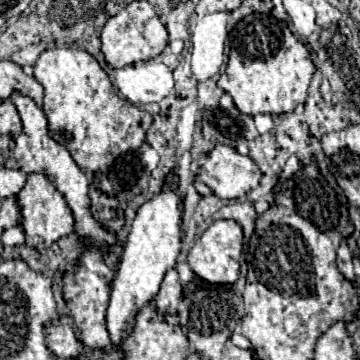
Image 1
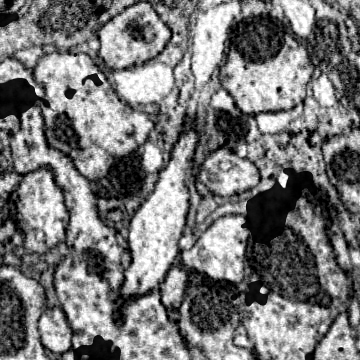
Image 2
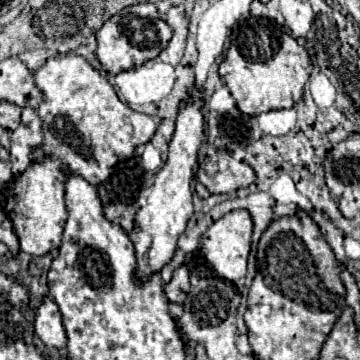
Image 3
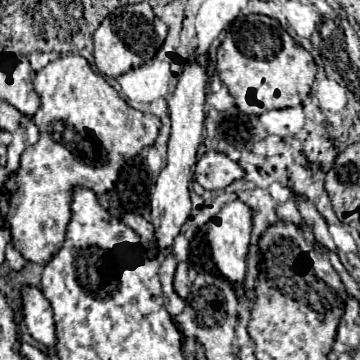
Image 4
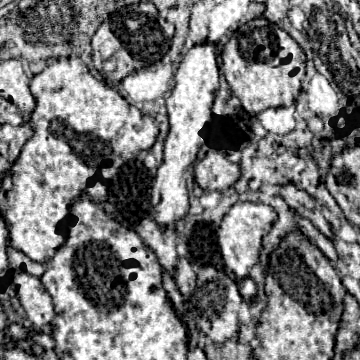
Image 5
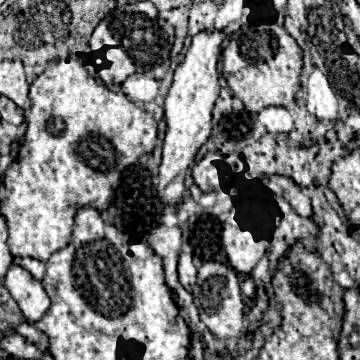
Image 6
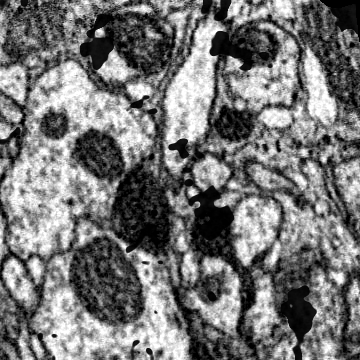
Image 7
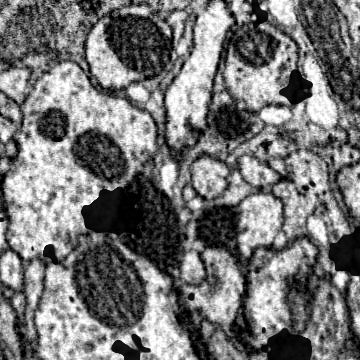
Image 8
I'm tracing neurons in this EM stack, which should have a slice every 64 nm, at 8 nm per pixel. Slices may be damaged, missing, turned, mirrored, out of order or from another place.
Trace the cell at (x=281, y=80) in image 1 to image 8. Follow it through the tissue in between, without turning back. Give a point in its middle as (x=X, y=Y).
(x=262, y=68)

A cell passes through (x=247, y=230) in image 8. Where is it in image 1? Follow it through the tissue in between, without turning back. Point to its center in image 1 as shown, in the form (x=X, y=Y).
(x=215, y=257)

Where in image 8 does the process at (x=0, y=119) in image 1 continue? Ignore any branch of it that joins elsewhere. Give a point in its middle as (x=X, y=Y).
(x=9, y=109)

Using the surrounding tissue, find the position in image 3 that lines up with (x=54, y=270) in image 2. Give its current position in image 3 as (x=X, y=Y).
(x=54, y=270)

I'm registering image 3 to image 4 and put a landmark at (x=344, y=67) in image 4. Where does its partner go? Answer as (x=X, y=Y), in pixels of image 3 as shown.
(x=335, y=64)

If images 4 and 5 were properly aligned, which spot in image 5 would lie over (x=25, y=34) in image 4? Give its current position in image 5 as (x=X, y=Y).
(x=20, y=38)

